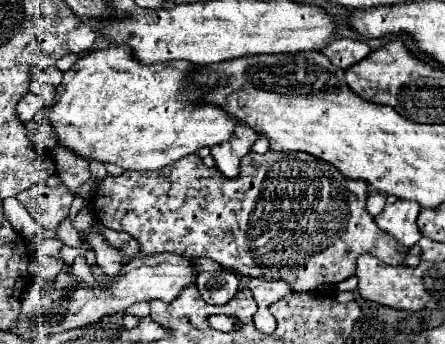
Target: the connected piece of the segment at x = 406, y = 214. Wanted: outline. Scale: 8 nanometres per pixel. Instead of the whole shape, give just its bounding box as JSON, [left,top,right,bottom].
[374,199,422,247]

